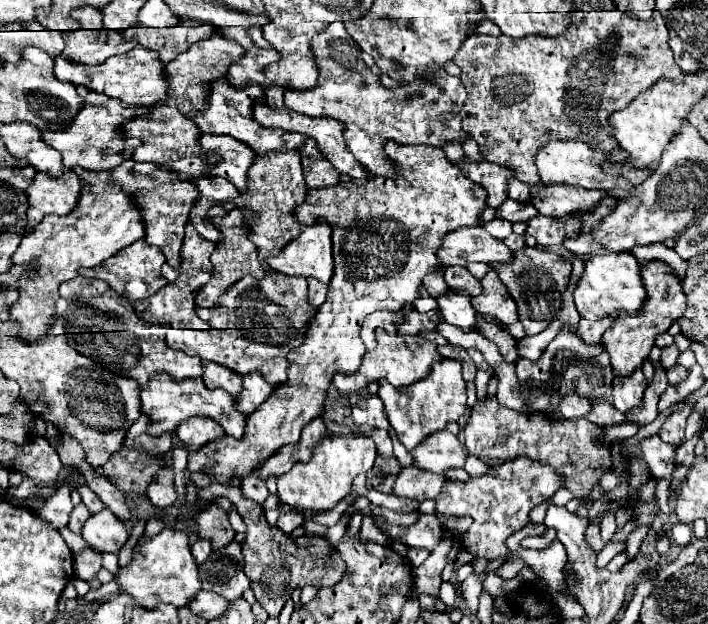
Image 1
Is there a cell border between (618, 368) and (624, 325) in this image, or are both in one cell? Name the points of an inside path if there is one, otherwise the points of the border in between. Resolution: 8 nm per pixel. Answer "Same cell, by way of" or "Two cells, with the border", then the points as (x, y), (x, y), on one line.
Same cell, by way of (613, 344)

